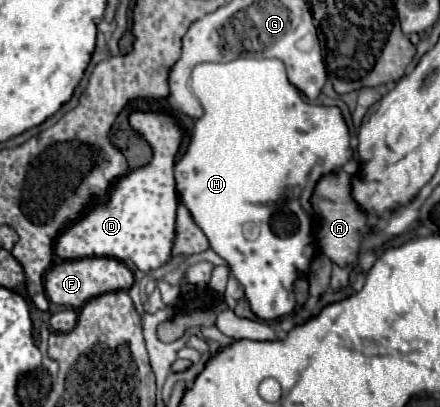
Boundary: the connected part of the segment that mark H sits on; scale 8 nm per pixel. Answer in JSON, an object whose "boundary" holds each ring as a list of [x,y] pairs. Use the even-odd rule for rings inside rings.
{"boundary":[[[238,58],[226,64],[198,64],[192,72],[192,90],[198,96],[204,114],[194,122],[192,126],[192,134],[190,134],[190,144],[186,148],[186,152],[180,156],[180,160],[174,166],[174,180],[176,180],[176,194],[178,194],[178,202],[184,204],[188,208],[188,212],[192,214],[194,222],[198,224],[198,228],[206,234],[210,248],[222,256],[226,260],[226,264],[230,266],[232,274],[238,278],[238,282],[244,286],[244,294],[252,306],[252,312],[258,318],[280,318],[286,316],[294,310],[294,280],[298,276],[304,276],[310,260],[314,258],[316,246],[314,236],[312,236],[312,208],[310,208],[310,194],[314,190],[314,184],[320,176],[334,172],[336,168],[340,168],[342,164],[346,164],[348,160],[352,160],[352,148],[350,148],[350,134],[348,134],[348,126],[342,118],[342,112],[338,108],[328,108],[328,106],[312,106],[308,102],[304,102],[304,98],[300,98],[300,92],[288,82],[286,78],[286,70],[284,64],[280,60],[270,60],[270,58]]]}

